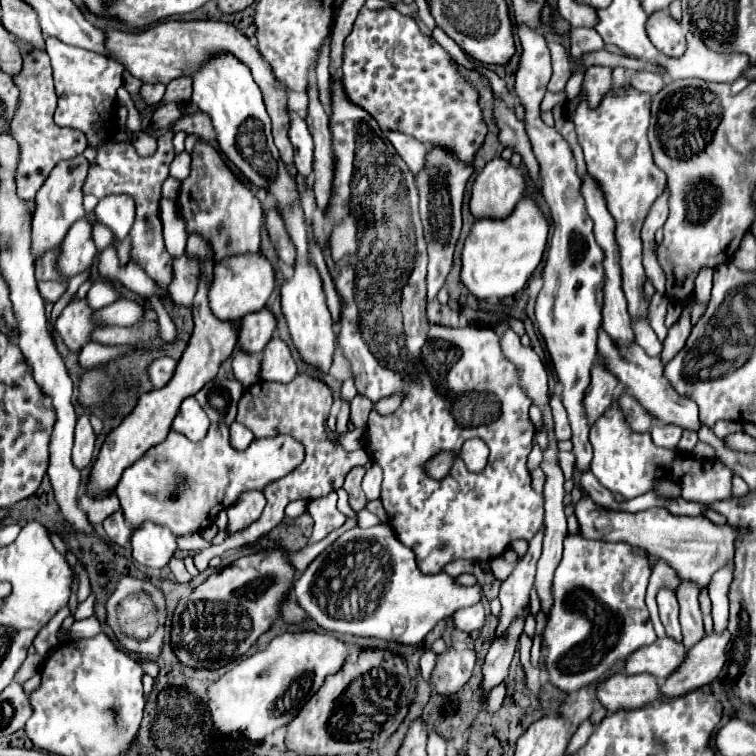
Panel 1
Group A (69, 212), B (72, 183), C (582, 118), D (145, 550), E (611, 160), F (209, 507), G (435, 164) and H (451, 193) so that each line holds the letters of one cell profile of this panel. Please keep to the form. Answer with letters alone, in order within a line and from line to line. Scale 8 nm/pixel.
A B
C E
D
F
G H

